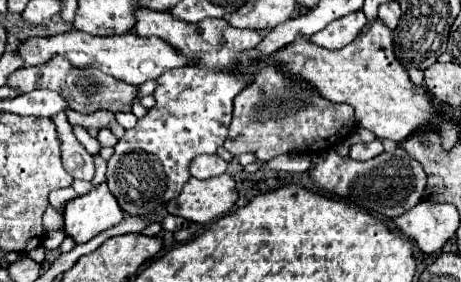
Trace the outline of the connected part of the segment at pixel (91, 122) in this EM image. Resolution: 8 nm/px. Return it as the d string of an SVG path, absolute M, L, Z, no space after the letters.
M68 107L65 111L69 123L73 125L81 125L86 129L95 128L109 128L112 131L120 129L118 123L115 120L115 116L112 112L102 109L89 115L82 115Z

